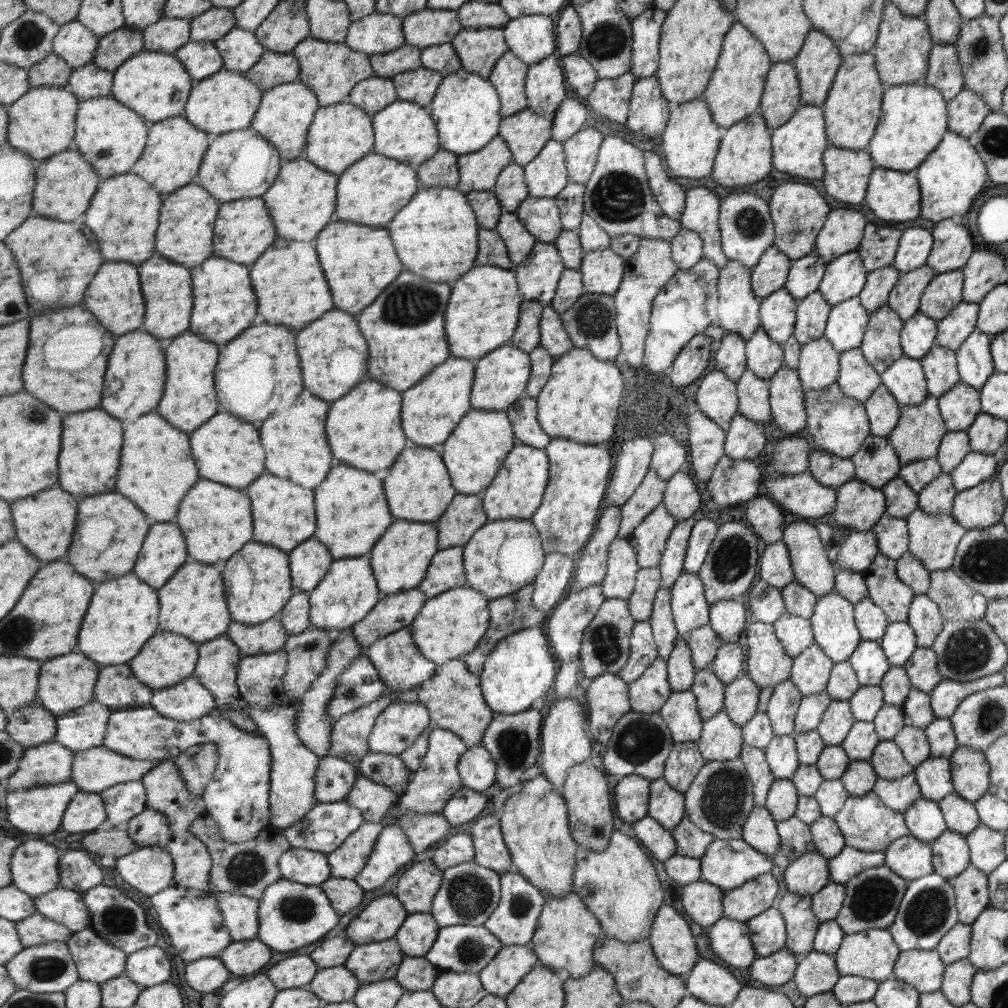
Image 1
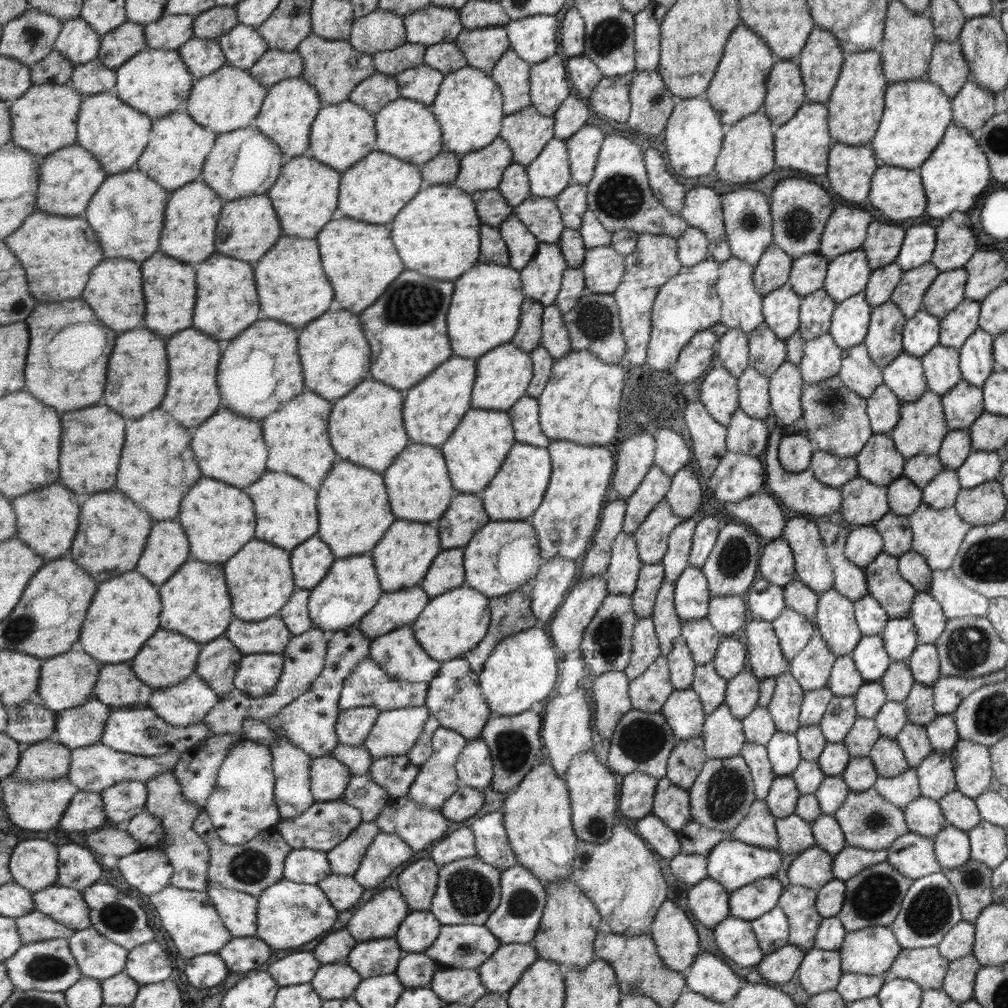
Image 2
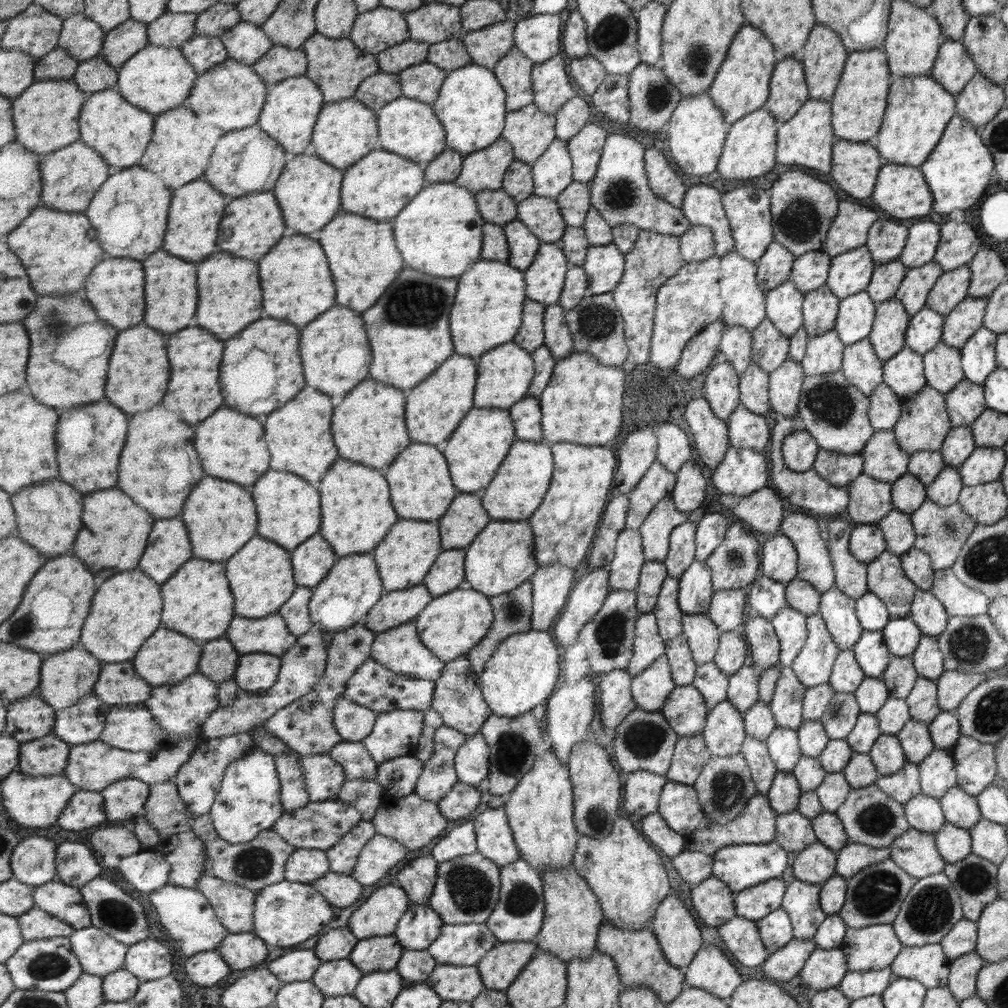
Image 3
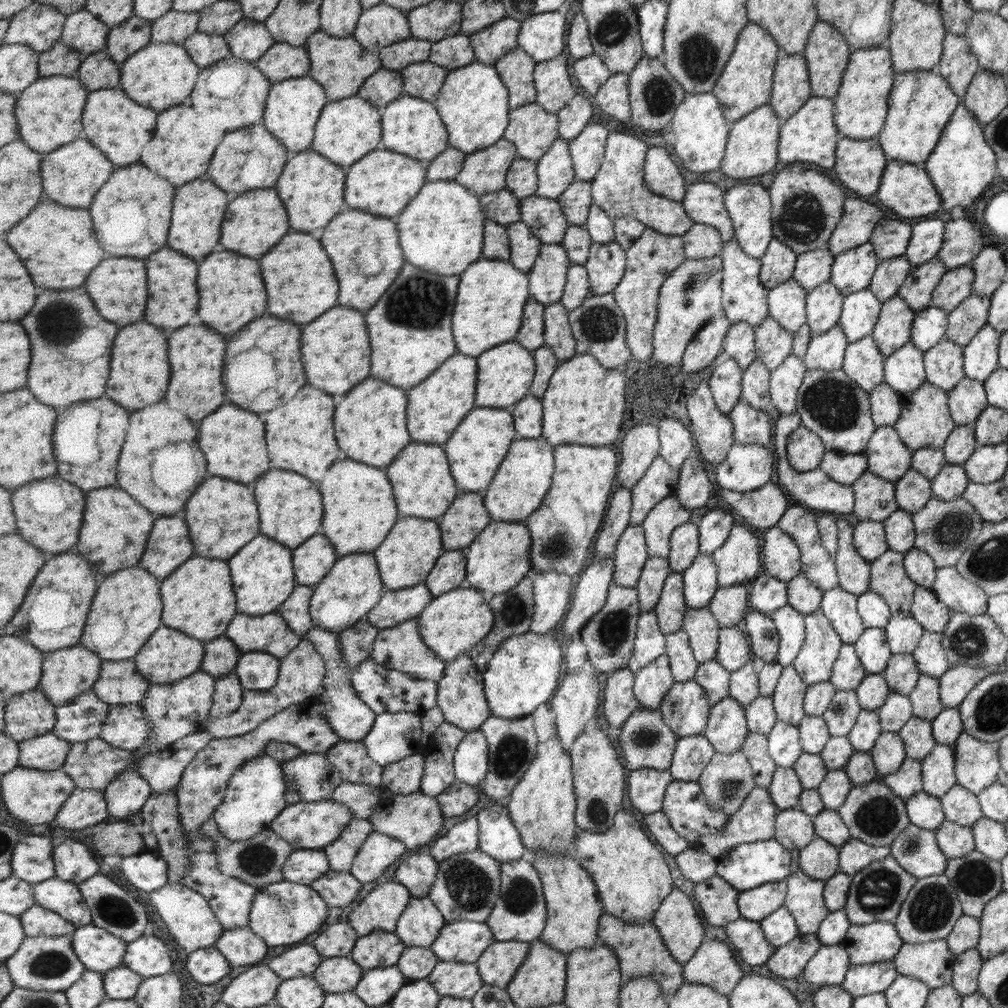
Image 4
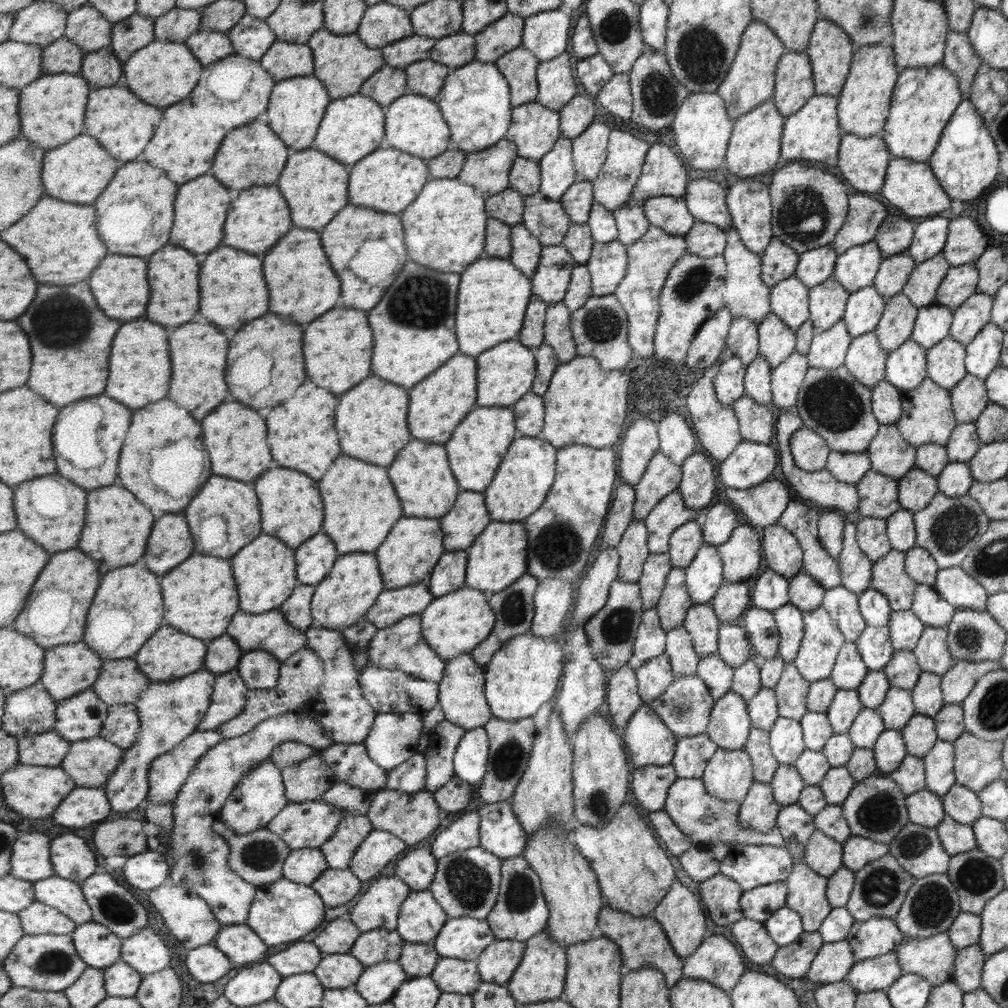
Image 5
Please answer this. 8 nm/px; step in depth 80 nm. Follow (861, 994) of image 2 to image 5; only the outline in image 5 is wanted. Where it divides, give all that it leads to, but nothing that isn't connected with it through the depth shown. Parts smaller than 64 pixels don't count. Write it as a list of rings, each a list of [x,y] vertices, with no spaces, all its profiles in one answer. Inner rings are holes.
[[[895,952],[857,960],[847,971],[844,981],[856,992],[885,990],[902,975]]]

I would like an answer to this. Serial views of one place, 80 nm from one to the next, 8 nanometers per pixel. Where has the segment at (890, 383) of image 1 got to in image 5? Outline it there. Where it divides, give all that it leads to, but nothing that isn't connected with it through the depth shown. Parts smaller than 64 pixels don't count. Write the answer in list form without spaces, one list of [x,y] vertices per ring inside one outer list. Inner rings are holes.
[[[910,338],[904,340],[895,350],[888,351],[884,362],[884,379],[899,392],[916,388],[926,377],[925,351]]]

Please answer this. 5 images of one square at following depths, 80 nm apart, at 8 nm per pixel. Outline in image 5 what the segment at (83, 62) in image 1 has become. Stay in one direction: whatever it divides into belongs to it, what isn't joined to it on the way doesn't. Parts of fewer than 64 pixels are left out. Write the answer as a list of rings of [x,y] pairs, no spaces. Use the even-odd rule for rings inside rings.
[[[88,3],[68,14],[65,35],[89,54],[112,45],[113,29],[114,23]]]

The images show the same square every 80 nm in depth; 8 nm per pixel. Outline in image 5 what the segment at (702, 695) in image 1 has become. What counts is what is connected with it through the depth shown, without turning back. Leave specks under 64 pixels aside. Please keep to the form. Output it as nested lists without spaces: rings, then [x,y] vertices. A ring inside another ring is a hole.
[[[712,654],[701,659],[697,675],[705,680],[718,701],[732,690],[736,670],[729,666],[719,654]]]

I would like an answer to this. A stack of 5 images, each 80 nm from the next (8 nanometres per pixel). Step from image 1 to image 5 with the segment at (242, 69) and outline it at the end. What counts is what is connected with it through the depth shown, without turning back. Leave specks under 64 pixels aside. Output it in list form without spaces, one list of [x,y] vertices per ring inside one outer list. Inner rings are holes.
[[[246,14],[230,31],[227,32],[232,39],[233,47],[236,48],[236,54],[242,55],[253,60],[260,61],[276,42],[277,34],[273,32],[272,27],[266,19],[255,18],[253,15]]]

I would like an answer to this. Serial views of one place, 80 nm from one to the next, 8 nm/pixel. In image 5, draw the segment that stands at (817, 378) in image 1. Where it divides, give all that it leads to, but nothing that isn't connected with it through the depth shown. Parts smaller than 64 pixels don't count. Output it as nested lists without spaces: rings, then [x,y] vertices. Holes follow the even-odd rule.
[[[842,319],[827,330],[813,334],[806,354],[808,366],[831,370],[844,364],[851,338]]]

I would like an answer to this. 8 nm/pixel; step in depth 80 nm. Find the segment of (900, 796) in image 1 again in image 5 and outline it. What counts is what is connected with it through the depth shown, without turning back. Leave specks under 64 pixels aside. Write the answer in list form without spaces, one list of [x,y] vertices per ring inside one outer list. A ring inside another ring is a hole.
[[[906,754],[895,770],[888,773],[888,777],[895,782],[906,797],[918,790],[925,789],[924,764],[921,758]]]

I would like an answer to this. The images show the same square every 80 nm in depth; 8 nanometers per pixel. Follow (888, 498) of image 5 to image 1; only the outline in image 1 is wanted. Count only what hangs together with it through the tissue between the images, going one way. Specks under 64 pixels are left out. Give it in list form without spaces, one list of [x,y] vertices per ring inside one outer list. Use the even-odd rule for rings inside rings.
[[[855,478],[834,489],[833,524],[845,532],[870,531],[884,514],[884,494]]]

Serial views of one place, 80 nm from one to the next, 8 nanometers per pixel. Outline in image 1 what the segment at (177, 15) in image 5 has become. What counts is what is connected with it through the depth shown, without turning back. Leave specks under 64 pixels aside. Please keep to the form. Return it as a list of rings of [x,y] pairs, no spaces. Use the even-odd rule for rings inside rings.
[[[167,18],[144,28],[145,50],[174,55],[190,42],[192,21],[189,18]]]

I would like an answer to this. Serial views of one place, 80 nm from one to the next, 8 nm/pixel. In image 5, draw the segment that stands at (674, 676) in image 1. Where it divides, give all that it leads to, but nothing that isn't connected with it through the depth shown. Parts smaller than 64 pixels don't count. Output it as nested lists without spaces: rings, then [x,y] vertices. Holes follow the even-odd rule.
[[[684,626],[670,630],[667,633],[666,653],[672,662],[676,679],[697,675],[702,658],[700,654],[697,654],[692,634]]]

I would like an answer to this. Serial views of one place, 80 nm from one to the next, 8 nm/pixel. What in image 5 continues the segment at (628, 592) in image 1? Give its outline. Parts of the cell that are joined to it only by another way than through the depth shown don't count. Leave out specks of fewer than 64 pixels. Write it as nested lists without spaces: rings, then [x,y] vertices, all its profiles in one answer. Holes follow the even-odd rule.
[[[644,520],[631,521],[631,525],[617,549],[620,551],[620,576],[625,582],[639,583],[644,564],[652,553],[648,547],[649,528]]]

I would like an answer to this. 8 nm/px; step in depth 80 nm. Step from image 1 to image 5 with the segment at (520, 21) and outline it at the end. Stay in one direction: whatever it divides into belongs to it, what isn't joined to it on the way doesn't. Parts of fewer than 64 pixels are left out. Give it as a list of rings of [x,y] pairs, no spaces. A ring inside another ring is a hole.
[[[549,10],[526,18],[524,48],[542,61],[552,61],[571,50],[574,30],[569,11]]]

